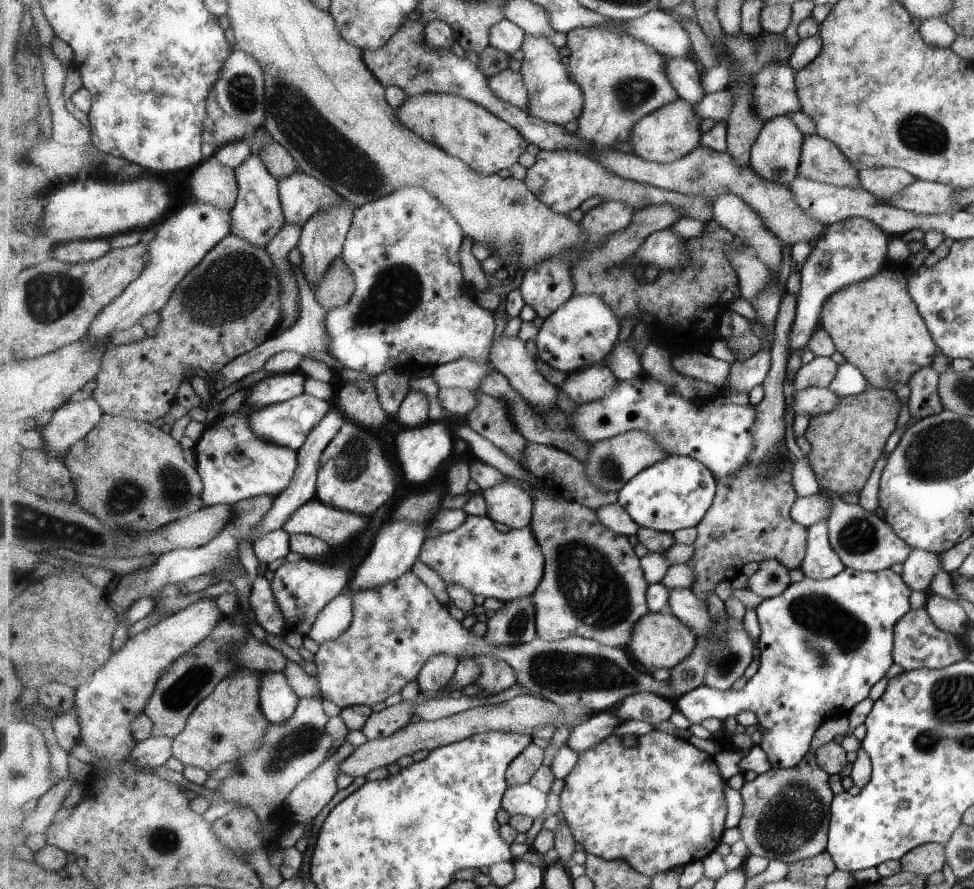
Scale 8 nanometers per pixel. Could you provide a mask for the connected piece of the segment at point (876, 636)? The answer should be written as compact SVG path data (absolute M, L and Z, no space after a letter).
M844 568L839 574L831 576L831 578L827 578L826 580L810 580L805 577L800 582L791 584L791 586L789 586L789 588L787 588L787 590L780 596L764 599L763 604L757 608L758 624L762 628L761 637L758 640L761 665L759 671L746 682L743 689L739 693L736 693L733 691L733 688L725 691L717 690L717 688L711 688L711 686L707 686L707 684L704 683L700 688L683 695L681 700L678 700L675 703L676 707L691 720L692 725L703 724L705 720L711 718L722 719L725 721L729 716L734 717L737 716L737 714L741 714L743 710L752 711L758 718L758 724L765 729L762 732L762 739L759 746L767 755L770 768L777 768L777 770L794 768L802 763L805 756L807 756L814 732L821 726L821 724L828 719L846 717L855 704L861 705L861 703L868 698L871 686L873 686L875 682L881 680L883 674L885 674L885 670L887 670L891 664L894 664L894 626L908 611L910 611L908 604L910 592L910 589L907 588L902 578L897 573L891 572L890 569L877 572L857 572L851 568Z

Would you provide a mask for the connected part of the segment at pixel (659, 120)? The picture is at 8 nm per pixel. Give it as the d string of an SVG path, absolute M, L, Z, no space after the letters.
M679 98L679 100L675 102L670 102L669 104L666 104L665 106L658 108L657 111L648 114L643 120L640 120L635 125L635 128L632 132L632 139L624 145L623 149L627 152L631 152L631 154L633 155L639 155L640 157L646 158L647 160L650 161L657 161L660 163L670 163L673 162L674 160L679 160L680 158L687 156L690 152L693 152L699 145L702 144L703 132L700 129L701 127L702 127L702 118L698 115L698 112L696 111L696 105L694 105L692 102L689 102L687 99Z

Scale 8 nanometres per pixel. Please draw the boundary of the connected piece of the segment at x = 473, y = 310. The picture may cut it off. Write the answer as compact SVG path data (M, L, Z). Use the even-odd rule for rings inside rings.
M403 186L355 208L342 258L357 278L356 290L345 306L327 312L327 332L331 336L328 354L344 368L375 378L391 368L414 372L421 366L434 368L459 358L490 362L495 316L475 302L464 277L460 257L464 236L457 218L438 196L421 186Z

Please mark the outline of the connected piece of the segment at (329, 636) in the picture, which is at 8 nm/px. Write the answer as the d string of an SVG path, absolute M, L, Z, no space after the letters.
M346 591L325 605L307 636L322 645L327 641L337 640L347 632L351 622L353 622L353 598L350 592Z

